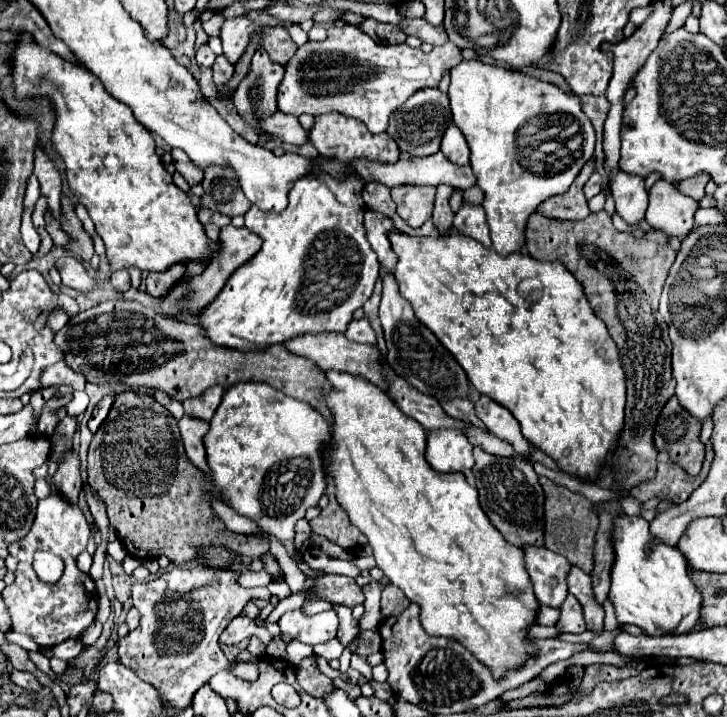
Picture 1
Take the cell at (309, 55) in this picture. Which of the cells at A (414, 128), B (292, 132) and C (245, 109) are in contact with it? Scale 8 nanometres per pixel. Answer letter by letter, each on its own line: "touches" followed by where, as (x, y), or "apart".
A: touches (406, 102)
B: touches (286, 113)
C: touches (277, 87)

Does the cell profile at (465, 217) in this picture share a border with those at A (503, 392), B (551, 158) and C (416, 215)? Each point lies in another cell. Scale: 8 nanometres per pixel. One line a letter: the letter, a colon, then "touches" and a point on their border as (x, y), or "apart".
A: touches (474, 239)
B: touches (487, 224)
C: apart

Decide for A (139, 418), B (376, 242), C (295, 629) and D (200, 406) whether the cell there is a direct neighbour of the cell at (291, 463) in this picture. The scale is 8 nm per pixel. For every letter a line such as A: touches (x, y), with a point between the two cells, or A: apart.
A: touches (212, 483)
B: apart
C: apart
D: touches (218, 405)

